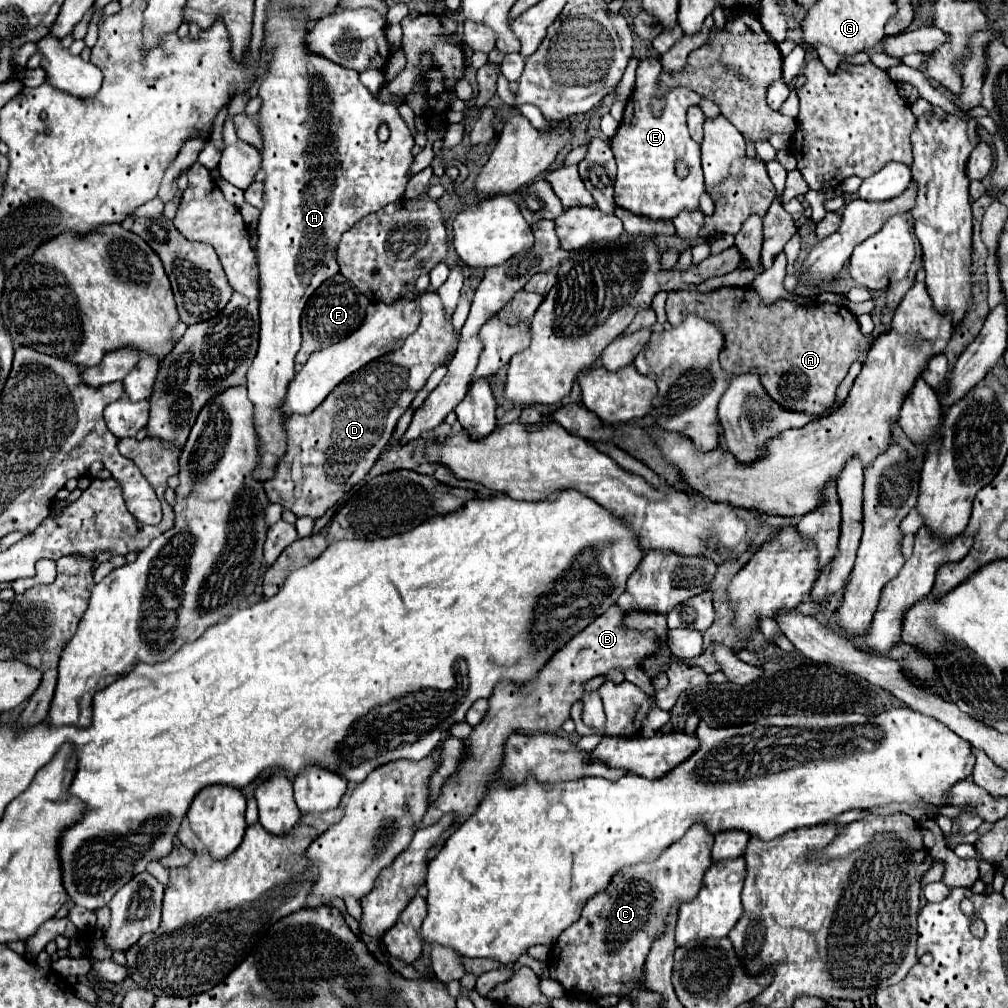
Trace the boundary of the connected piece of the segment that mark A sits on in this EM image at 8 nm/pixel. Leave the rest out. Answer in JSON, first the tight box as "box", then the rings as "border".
{"box":[665,287,873,415],"border":[[[697,287],[673,291],[665,309],[671,325],[679,325],[687,313],[695,313],[721,327],[725,349],[719,359],[729,373],[757,371],[767,393],[779,405],[813,415],[821,415],[835,405],[835,389],[845,371],[853,361],[865,357],[873,341],[873,337],[861,333],[855,315],[843,305],[797,305],[789,299],[767,305],[751,287],[719,287],[709,293],[701,293]]]}

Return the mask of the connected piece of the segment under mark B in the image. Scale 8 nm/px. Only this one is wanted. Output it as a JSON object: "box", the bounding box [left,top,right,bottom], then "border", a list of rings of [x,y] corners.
{"box":[415,605,655,827],"border":[[[611,605],[607,613],[599,615],[583,633],[575,635],[555,657],[543,665],[539,677],[527,685],[527,689],[515,689],[511,681],[501,681],[495,687],[495,693],[489,697],[489,711],[487,717],[473,729],[473,733],[465,739],[467,747],[471,749],[471,757],[467,757],[467,765],[463,765],[463,773],[455,777],[455,781],[446,781],[440,795],[423,815],[423,821],[415,827],[433,825],[445,813],[459,813],[463,821],[471,817],[477,805],[483,801],[487,793],[487,781],[495,777],[495,769],[499,769],[499,757],[503,757],[503,741],[511,733],[517,731],[543,731],[555,733],[565,719],[569,719],[571,705],[581,701],[585,683],[597,675],[607,675],[611,669],[633,669],[641,667],[647,659],[647,653],[655,653],[655,637],[651,633],[635,633],[635,629],[627,629],[623,625],[623,609],[619,605]]]}

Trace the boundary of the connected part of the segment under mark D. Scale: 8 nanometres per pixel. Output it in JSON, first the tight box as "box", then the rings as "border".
{"box":[265,291,459,519],"border":[[[425,291],[417,297],[417,301],[423,313],[421,325],[413,335],[407,337],[401,349],[387,353],[349,375],[325,397],[325,401],[317,409],[311,411],[311,415],[297,413],[295,417],[289,417],[285,421],[287,453],[277,467],[277,477],[265,481],[265,493],[271,503],[279,503],[285,511],[293,511],[295,517],[319,519],[325,515],[329,507],[333,507],[353,485],[357,485],[371,471],[379,455],[389,445],[389,439],[397,427],[399,417],[411,407],[415,393],[423,389],[425,381],[439,365],[447,363],[447,355],[453,353],[459,345],[459,335],[453,333],[453,325],[443,313],[439,295],[435,291]]]}

